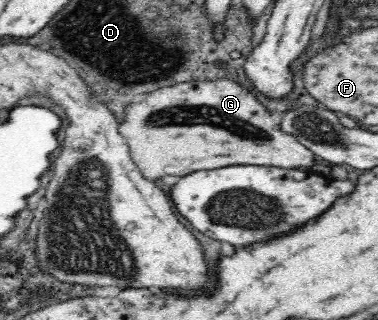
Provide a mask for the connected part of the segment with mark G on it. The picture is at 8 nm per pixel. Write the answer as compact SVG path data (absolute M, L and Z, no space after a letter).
M232 78L196 79L148 93L144 99L132 101L124 107L124 119L118 131L128 141L132 159L146 179L160 179L164 175L182 177L198 169L218 169L234 163L310 169L315 161L310 150L281 130L278 116L262 105L258 95Z

